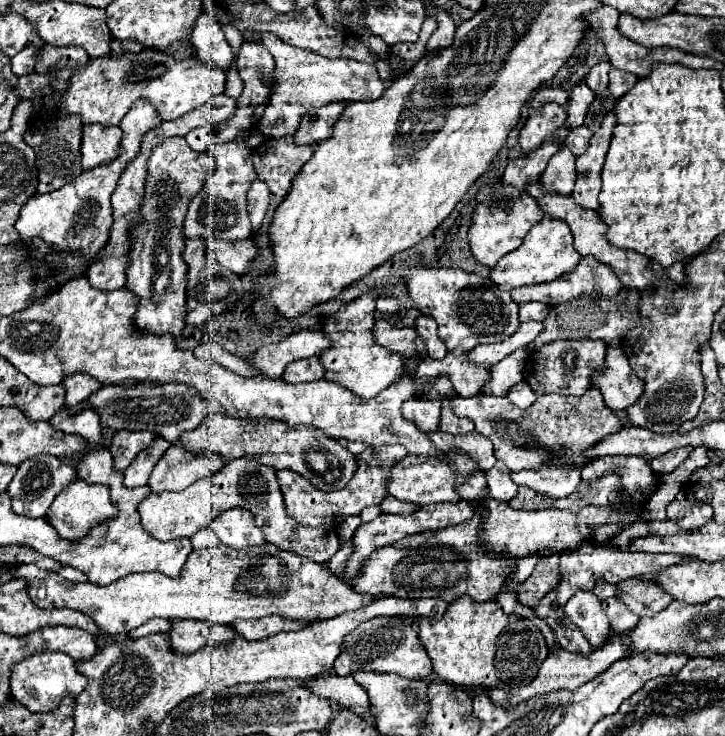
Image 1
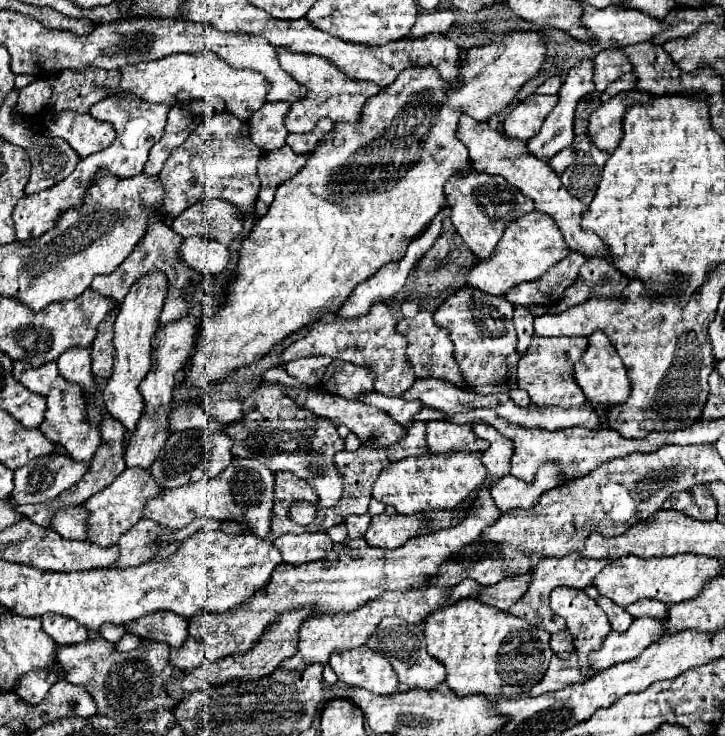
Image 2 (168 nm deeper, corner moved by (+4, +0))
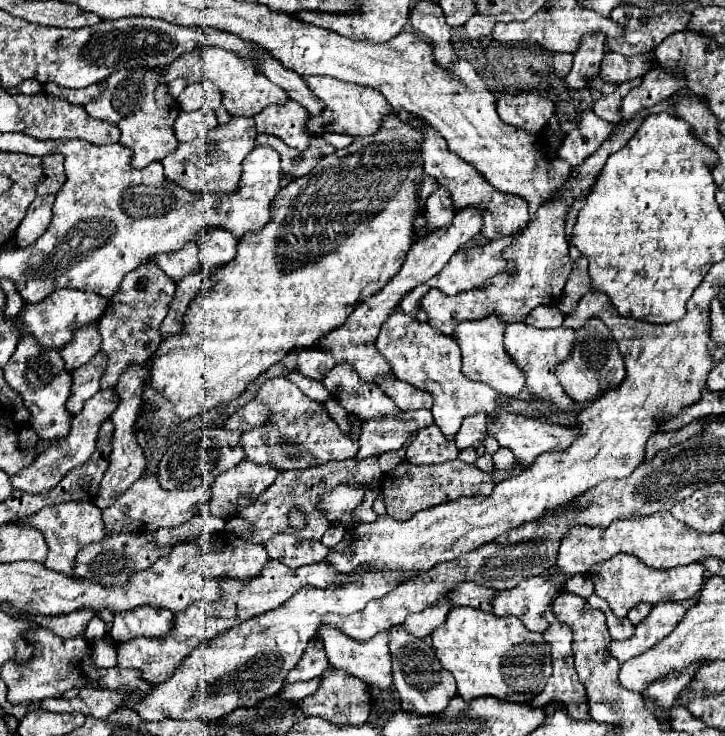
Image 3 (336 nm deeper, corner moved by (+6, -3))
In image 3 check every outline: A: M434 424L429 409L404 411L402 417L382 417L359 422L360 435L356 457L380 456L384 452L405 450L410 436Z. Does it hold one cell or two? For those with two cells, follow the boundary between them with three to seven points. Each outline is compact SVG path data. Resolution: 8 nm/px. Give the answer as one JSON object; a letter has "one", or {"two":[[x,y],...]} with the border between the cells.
{"A":"one"}

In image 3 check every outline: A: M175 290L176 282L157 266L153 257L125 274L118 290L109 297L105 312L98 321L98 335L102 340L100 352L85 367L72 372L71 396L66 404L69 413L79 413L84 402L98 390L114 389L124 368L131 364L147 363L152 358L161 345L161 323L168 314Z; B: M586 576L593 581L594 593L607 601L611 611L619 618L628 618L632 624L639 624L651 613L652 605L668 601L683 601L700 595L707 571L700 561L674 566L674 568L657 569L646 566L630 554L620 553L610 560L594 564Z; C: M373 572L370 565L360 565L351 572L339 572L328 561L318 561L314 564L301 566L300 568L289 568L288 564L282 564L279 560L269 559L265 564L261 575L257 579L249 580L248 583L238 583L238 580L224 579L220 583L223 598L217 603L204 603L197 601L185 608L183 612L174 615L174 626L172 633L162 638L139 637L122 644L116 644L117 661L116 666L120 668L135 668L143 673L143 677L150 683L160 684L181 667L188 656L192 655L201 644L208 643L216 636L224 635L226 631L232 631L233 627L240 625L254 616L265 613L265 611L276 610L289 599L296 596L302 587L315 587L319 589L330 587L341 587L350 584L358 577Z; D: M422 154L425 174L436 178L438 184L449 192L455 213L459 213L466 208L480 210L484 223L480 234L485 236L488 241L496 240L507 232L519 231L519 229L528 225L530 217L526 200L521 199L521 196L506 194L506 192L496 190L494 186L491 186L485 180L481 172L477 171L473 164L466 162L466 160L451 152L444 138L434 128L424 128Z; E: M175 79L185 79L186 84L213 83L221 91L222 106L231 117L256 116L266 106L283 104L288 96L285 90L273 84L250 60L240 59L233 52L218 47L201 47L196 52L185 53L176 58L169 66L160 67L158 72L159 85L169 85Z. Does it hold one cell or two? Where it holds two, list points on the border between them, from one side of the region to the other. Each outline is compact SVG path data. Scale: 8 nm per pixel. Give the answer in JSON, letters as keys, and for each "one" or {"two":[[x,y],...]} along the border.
{"A":{"two":[[101,351],[105,357],[105,364],[101,369],[99,378],[100,388]]},"B":{"two":[[652,604],[640,601],[627,612],[626,616]]},"C":"one","D":"one","E":"one"}

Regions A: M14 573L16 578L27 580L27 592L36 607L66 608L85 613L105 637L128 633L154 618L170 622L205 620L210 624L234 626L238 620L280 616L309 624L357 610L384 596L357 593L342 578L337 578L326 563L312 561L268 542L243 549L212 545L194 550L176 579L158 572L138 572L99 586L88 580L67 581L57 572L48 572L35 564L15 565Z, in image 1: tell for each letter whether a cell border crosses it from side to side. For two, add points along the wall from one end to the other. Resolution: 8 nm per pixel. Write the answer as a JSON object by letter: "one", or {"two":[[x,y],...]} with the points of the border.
{"A":"one"}

